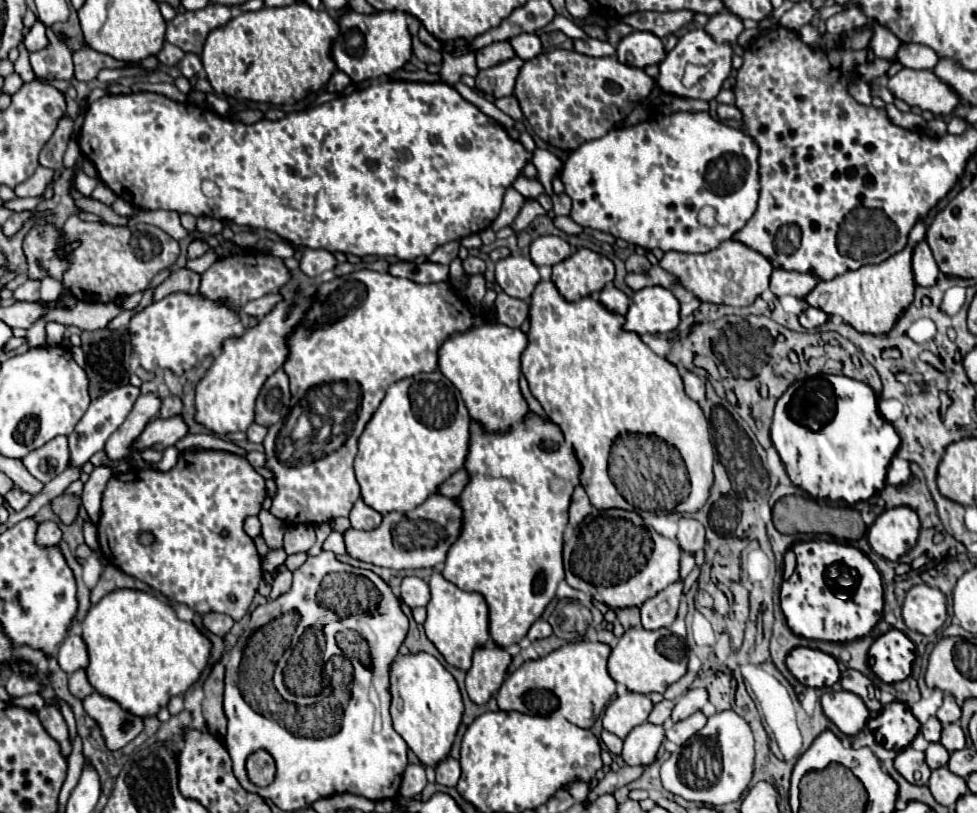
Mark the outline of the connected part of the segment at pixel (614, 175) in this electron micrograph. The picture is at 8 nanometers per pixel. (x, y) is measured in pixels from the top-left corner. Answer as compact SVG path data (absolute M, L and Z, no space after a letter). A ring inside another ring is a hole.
M677 112L677 114L671 114L671 116L655 116L651 120L645 120L645 122L639 122L635 126L627 126L627 128L619 128L619 130L611 130L607 132L603 138L597 138L597 140L589 140L585 144L581 144L575 152L569 154L569 158L565 160L563 164L563 170L561 170L561 180L565 184L565 194L573 200L573 208L571 208L571 218L583 226L583 228L593 228L593 230L599 230L599 232L607 232L615 238L621 238L625 242L631 242L631 244L637 244L641 248L647 248L647 250L653 250L653 248L659 248L663 252L667 250L677 250L677 252L709 252L713 248L717 248L721 242L729 240L735 232L739 232L747 220L753 216L755 208L757 208L757 200L759 200L759 162L757 162L757 156L759 156L759 148L755 146L755 142L743 134L741 130L737 128L731 128L731 126L725 126L717 120L713 120L709 116L709 112L697 112L697 114L691 114L691 112ZM705 206L713 206L717 208L717 226L713 230L709 228L703 228L699 222L697 222L697 212Z

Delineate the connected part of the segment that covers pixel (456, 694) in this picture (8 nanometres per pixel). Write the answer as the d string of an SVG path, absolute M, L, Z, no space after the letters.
M421 652L397 656L391 664L391 694L393 728L401 734L423 766L437 768L439 762L449 758L463 716L463 700L455 678L431 654Z

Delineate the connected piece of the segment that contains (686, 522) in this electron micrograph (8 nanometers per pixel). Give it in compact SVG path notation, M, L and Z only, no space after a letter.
M689 516L681 518L679 520L677 542L679 542L679 546L681 546L683 552L695 554L697 550L701 550L705 546L705 528L697 520L693 520Z

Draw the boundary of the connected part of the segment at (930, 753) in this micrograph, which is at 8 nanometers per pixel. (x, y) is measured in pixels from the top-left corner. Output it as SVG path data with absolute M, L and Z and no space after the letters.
M929 744L929 748L925 750L925 762L931 770L941 768L949 762L949 752L943 748L943 744Z

